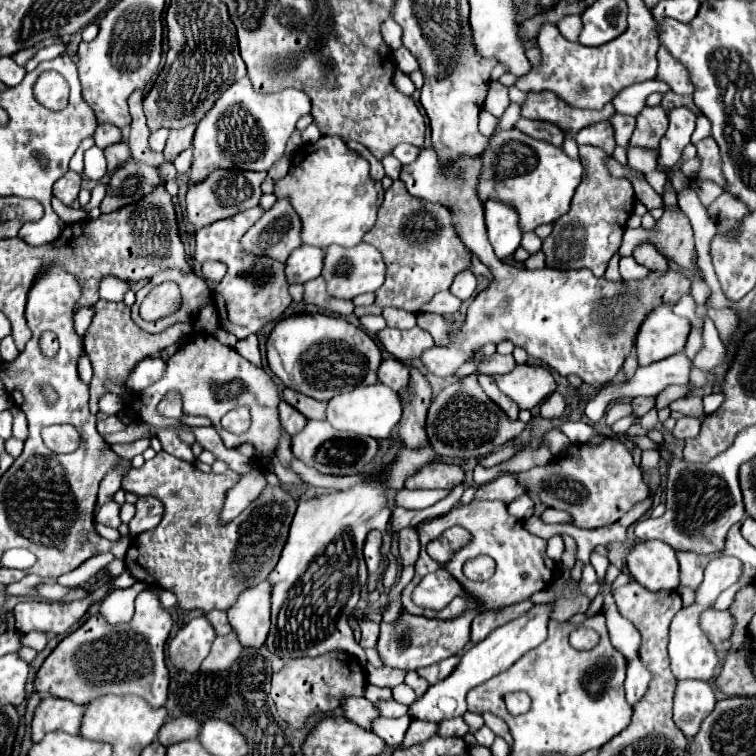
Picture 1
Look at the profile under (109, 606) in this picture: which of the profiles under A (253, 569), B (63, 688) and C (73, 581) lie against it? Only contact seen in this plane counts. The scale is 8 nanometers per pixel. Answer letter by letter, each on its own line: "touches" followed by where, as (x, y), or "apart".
A: touches (144, 582)
B: touches (123, 622)
C: apart

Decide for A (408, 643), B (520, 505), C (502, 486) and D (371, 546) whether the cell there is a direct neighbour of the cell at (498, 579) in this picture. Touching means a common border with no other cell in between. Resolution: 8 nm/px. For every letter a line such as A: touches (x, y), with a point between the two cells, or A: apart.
A: touches (437, 617)
B: touches (512, 514)
C: touches (491, 500)
D: apart

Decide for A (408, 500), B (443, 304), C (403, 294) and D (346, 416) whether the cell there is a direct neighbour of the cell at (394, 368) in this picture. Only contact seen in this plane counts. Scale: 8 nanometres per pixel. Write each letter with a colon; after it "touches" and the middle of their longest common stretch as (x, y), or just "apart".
A: apart
B: apart
C: apart
D: touches (388, 386)

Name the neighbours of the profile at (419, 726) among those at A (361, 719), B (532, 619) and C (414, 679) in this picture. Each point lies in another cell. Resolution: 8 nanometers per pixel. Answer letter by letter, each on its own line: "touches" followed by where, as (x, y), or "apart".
A: apart
B: touches (427, 720)
C: apart

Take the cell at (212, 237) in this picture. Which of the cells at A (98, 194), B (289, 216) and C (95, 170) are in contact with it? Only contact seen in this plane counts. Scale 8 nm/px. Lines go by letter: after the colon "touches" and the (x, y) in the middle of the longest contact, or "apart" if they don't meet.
A: apart
B: touches (253, 252)
C: apart

